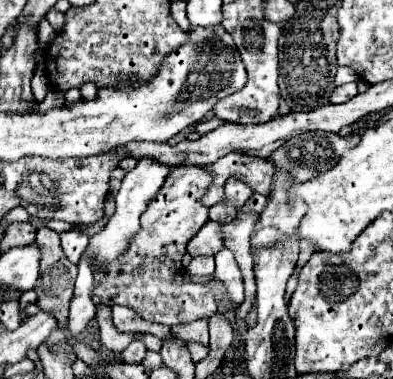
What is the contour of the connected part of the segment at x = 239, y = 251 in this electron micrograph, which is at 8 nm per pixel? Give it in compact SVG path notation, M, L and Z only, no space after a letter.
M239 213L231 225L225 225L223 239L225 247L233 251L237 265L245 281L245 303L253 305L255 301L255 277L253 277L253 257L249 251L249 237L259 219L257 213Z

